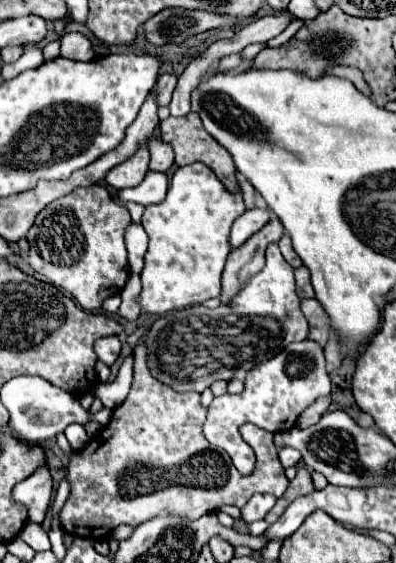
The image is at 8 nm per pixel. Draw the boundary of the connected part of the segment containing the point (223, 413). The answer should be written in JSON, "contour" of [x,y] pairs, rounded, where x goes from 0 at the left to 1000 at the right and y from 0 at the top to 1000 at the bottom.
{"contour":[[[780,604],[745,607],[679,643],[659,643],[654,650],[629,657],[609,700],[548,703],[523,728],[513,771],[533,789],[563,796],[593,821],[593,831],[614,845],[624,845],[639,838],[646,813],[636,796],[611,780],[606,757],[634,750],[679,767],[735,764],[745,760],[755,735],[806,703],[826,703],[831,696],[836,696],[836,675],[821,657],[816,618],[801,607]]]}

